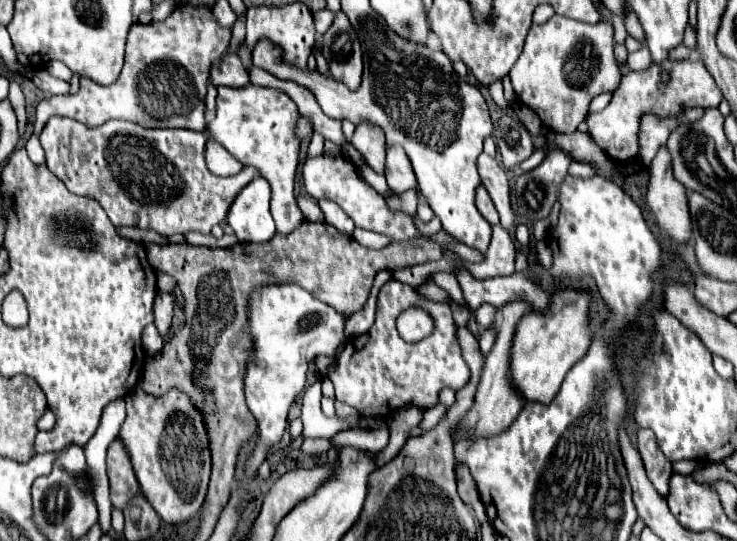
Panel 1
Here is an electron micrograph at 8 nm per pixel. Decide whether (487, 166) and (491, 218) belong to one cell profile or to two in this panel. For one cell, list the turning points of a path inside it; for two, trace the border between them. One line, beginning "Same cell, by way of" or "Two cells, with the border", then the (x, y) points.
Two cells, with the border (481, 185), (486, 187), (498, 211), (499, 223)

